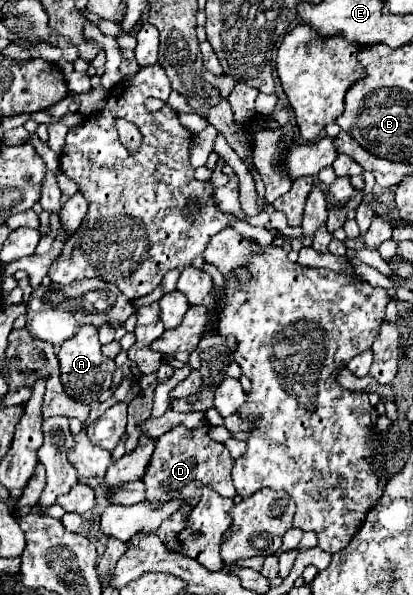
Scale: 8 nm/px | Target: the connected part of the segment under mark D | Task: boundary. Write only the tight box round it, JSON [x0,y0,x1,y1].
[143,428,235,552]

